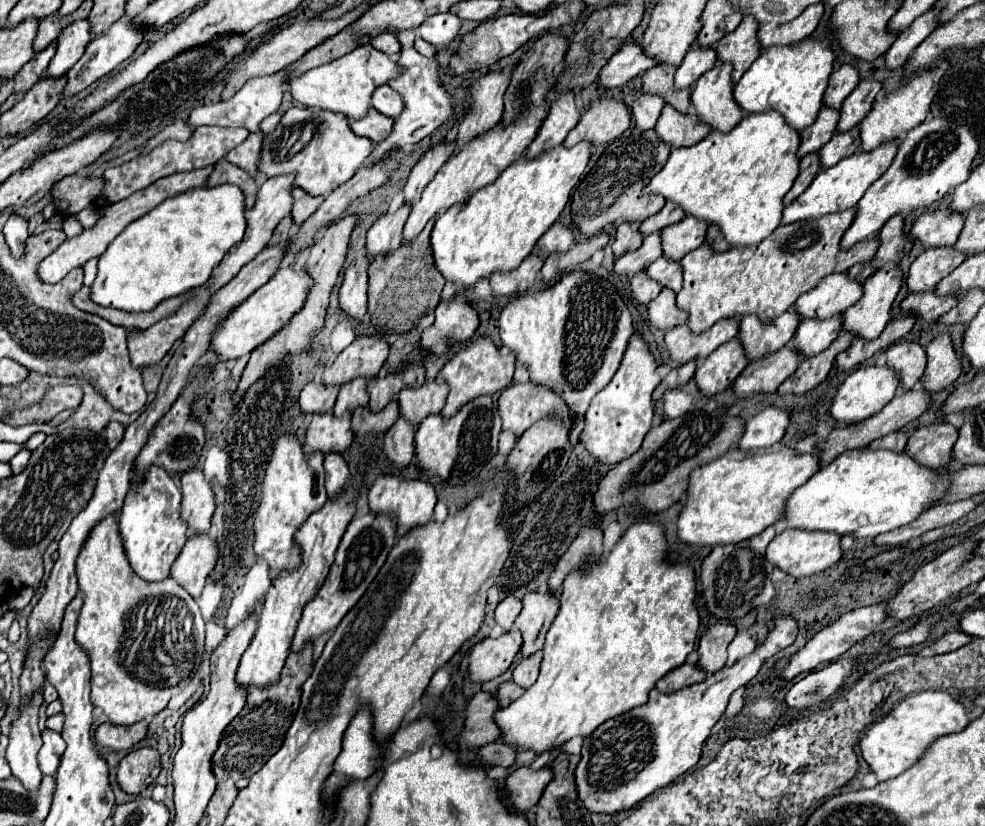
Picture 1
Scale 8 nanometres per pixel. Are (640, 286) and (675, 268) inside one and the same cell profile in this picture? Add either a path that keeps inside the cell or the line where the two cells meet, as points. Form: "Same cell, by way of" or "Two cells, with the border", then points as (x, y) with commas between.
Two cells, with the border (645, 271), (645, 273), (649, 276), (649, 279), (652, 279), (653, 281), (660, 283), (662, 288)

